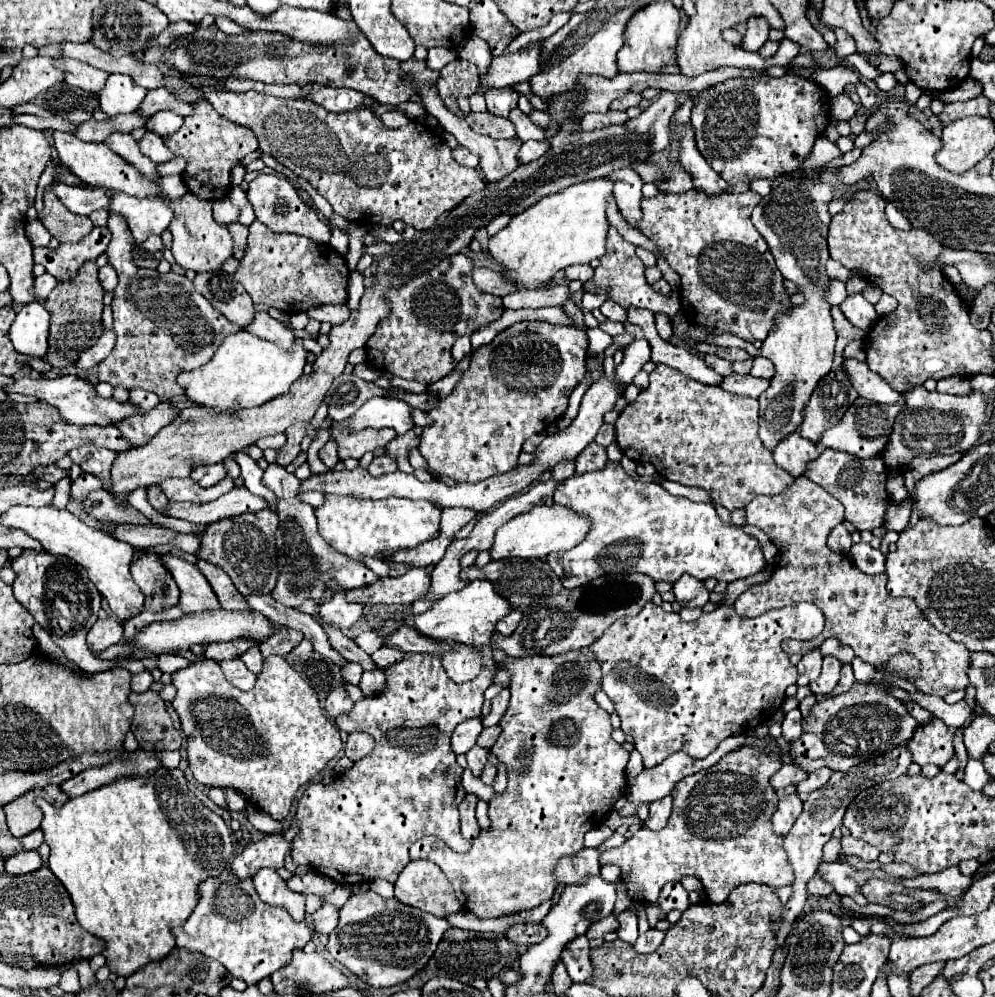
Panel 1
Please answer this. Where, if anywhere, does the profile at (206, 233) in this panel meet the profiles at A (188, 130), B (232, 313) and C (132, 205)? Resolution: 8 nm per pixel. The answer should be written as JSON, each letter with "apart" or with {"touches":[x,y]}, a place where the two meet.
{"A":{"touches":[200,197]},"B":{"touches":[209,271]},"C":{"touches":[172,213]}}

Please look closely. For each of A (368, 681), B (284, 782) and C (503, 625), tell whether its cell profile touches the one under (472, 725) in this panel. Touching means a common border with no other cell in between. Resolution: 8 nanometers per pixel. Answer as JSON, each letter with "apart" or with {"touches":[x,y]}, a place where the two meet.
{"A":"apart","B":"apart","C":"apart"}

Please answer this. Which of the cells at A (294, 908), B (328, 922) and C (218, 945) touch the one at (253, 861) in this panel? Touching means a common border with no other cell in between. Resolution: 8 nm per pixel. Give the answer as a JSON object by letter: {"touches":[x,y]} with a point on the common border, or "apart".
{"A":{"touches":[261,868]},"B":"apart","C":{"touches":[237,877]}}

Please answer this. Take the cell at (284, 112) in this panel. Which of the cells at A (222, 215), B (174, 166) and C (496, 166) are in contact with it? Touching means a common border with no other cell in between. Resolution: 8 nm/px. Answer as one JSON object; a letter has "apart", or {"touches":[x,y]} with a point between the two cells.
{"A":"apart","B":"apart","C":{"touches":[481,174]}}

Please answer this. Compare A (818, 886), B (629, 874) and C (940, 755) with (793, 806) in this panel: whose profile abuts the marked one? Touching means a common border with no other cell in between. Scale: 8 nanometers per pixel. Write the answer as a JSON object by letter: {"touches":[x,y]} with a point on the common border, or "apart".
{"A":"apart","B":{"touches":[773,814]},"C":"apart"}

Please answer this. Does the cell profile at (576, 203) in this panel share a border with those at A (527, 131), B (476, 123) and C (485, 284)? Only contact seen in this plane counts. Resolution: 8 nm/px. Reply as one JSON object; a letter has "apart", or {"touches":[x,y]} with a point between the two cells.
{"A":"apart","B":"apart","C":{"touches":[507,280]}}

